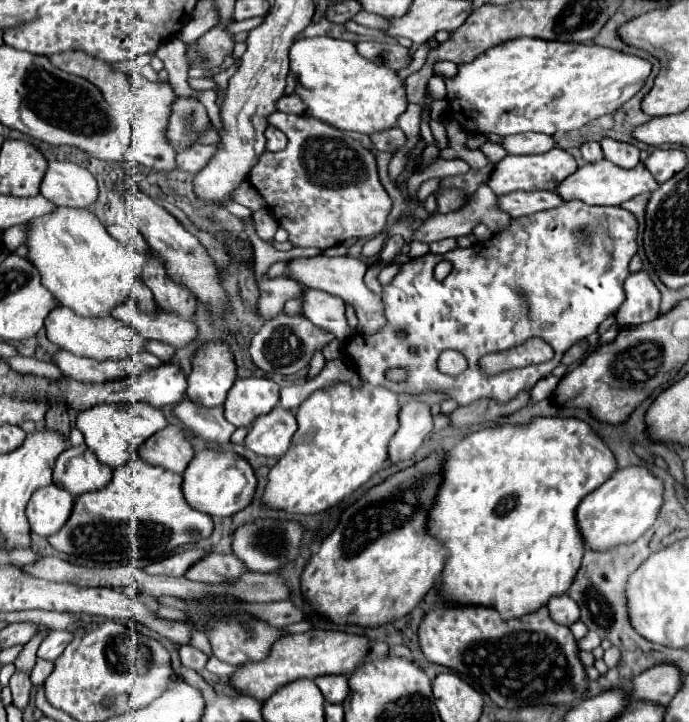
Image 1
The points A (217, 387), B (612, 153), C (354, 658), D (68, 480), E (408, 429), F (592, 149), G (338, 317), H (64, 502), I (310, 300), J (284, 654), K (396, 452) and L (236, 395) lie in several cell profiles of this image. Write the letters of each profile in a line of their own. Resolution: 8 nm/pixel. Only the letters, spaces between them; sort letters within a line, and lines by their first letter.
A
B
C J
D
E K
F
G I
H
L

